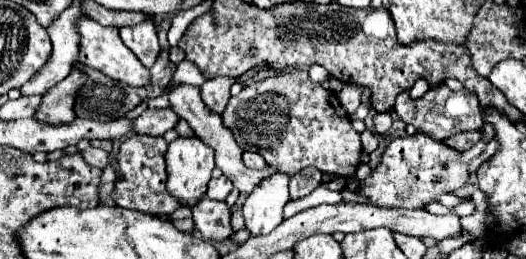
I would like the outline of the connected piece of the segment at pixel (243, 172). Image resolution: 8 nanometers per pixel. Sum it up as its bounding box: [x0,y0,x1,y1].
[168,85,272,195]

